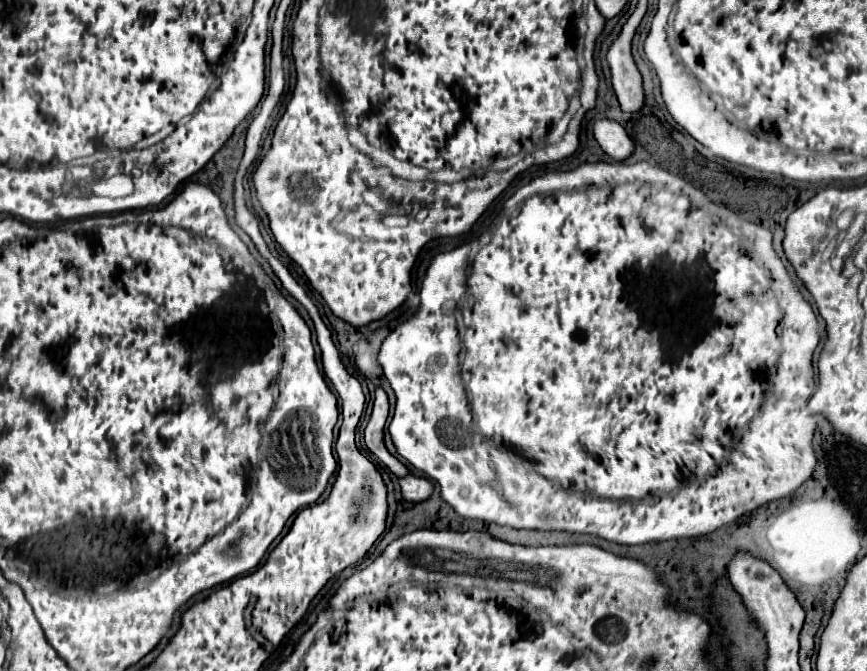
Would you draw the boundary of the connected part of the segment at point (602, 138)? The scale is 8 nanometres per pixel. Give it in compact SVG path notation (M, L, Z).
M597 119L593 123L593 135L601 149L617 161L623 161L633 153L633 141L617 121Z

